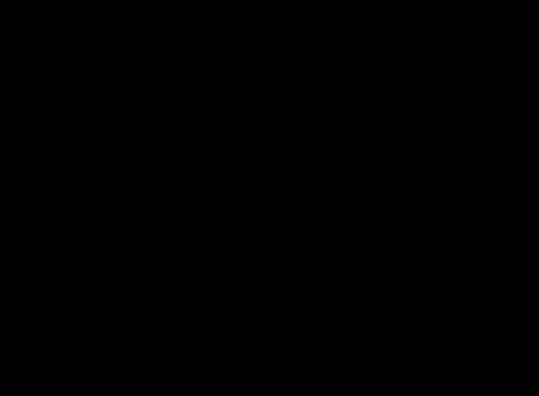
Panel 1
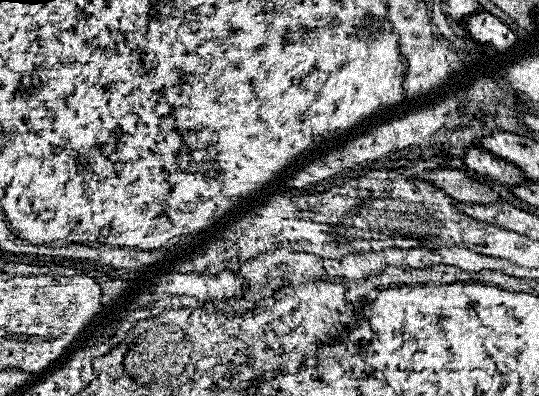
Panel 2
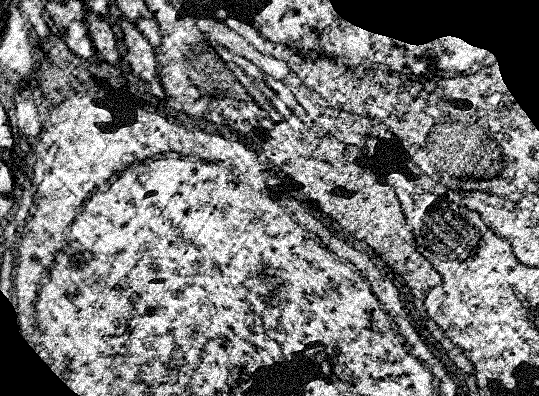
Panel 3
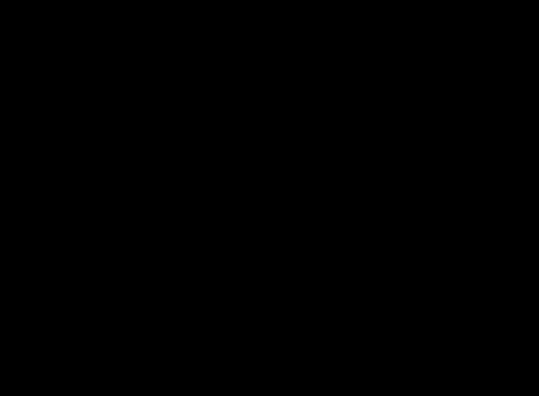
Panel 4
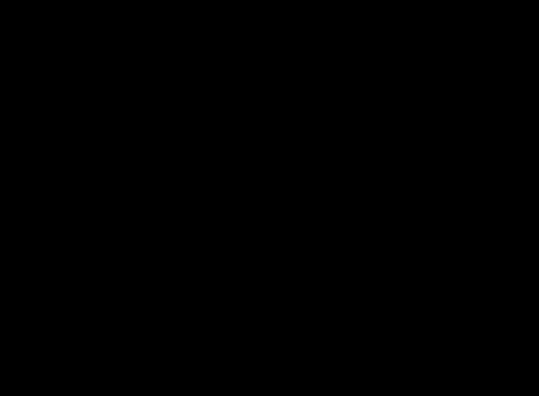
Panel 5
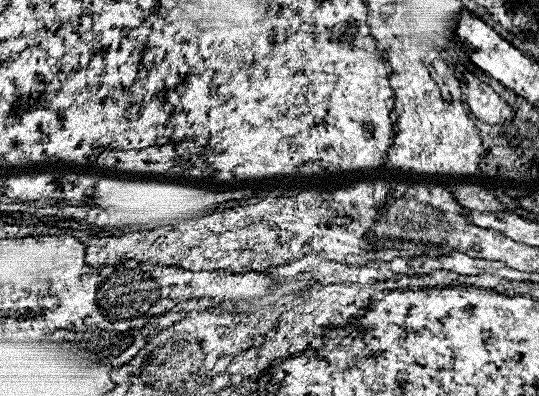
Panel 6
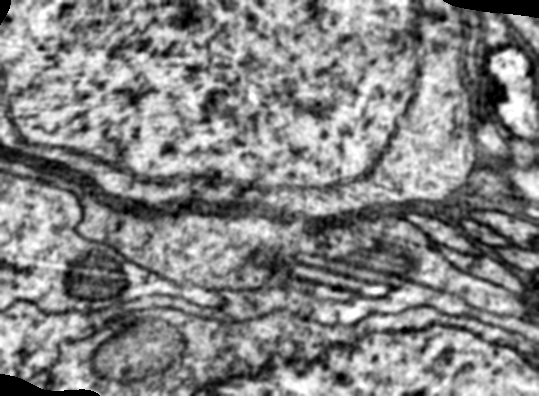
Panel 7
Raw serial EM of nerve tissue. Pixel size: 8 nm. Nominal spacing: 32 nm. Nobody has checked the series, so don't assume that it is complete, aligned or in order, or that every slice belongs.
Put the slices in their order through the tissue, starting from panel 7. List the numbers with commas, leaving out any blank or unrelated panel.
7, 3, 2, 6

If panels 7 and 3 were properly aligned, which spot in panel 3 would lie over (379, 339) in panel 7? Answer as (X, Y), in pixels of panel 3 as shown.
(267, 30)

